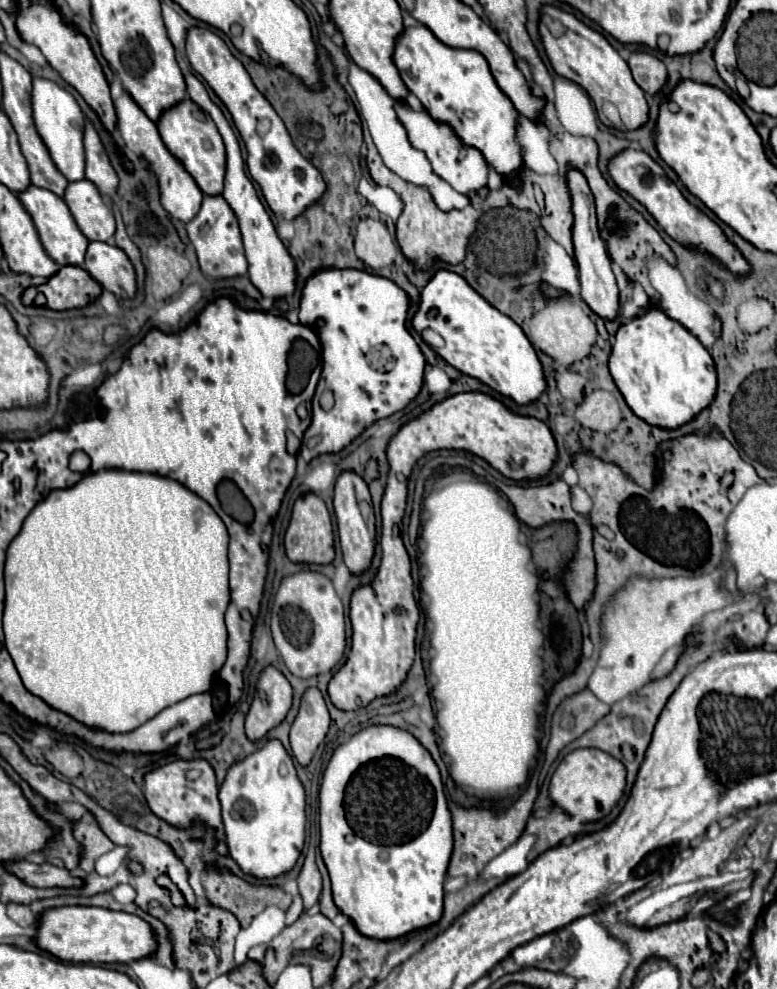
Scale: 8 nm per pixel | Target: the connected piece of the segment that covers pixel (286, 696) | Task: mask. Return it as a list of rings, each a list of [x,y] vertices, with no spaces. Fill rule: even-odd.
[[[272,665],[266,667],[266,669],[262,671],[260,679],[258,679],[256,695],[254,695],[254,701],[252,701],[250,711],[248,711],[248,715],[246,715],[246,737],[248,737],[252,743],[260,741],[270,729],[278,727],[278,725],[286,719],[290,707],[292,707],[292,687],[290,687],[290,683],[286,681],[286,677],[284,677],[276,667],[272,667]]]

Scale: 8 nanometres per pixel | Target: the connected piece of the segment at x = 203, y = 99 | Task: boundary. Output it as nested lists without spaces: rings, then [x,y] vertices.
[[[186,75],[186,85],[188,85],[188,97],[204,111],[212,117],[212,121],[216,123],[224,145],[226,145],[226,179],[224,179],[224,193],[222,197],[228,201],[230,209],[234,211],[234,215],[238,217],[240,223],[240,233],[242,233],[242,241],[244,241],[244,251],[246,251],[246,259],[248,259],[248,275],[250,281],[254,283],[254,287],[270,299],[282,299],[288,295],[294,295],[296,291],[296,263],[292,259],[292,255],[288,253],[288,249],[284,247],[284,243],[278,239],[276,229],[270,221],[270,215],[266,213],[264,205],[260,203],[256,189],[252,185],[252,181],[246,177],[244,173],[244,161],[240,155],[240,147],[236,141],[236,135],[232,131],[232,127],[228,125],[226,117],[222,115],[222,111],[210,101],[206,87],[194,77],[194,75]]]

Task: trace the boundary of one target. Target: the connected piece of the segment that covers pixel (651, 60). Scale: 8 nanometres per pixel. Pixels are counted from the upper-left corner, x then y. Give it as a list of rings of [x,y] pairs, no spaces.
[[[644,51],[632,53],[632,57],[628,59],[628,65],[630,65],[630,71],[634,75],[634,81],[648,95],[656,95],[668,81],[666,65],[650,53],[644,53]]]

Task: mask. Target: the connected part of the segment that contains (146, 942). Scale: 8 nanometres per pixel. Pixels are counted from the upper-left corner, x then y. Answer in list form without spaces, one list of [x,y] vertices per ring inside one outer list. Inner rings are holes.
[[[52,907],[38,917],[34,943],[50,955],[72,963],[130,963],[156,949],[150,925],[136,915],[102,907]]]

